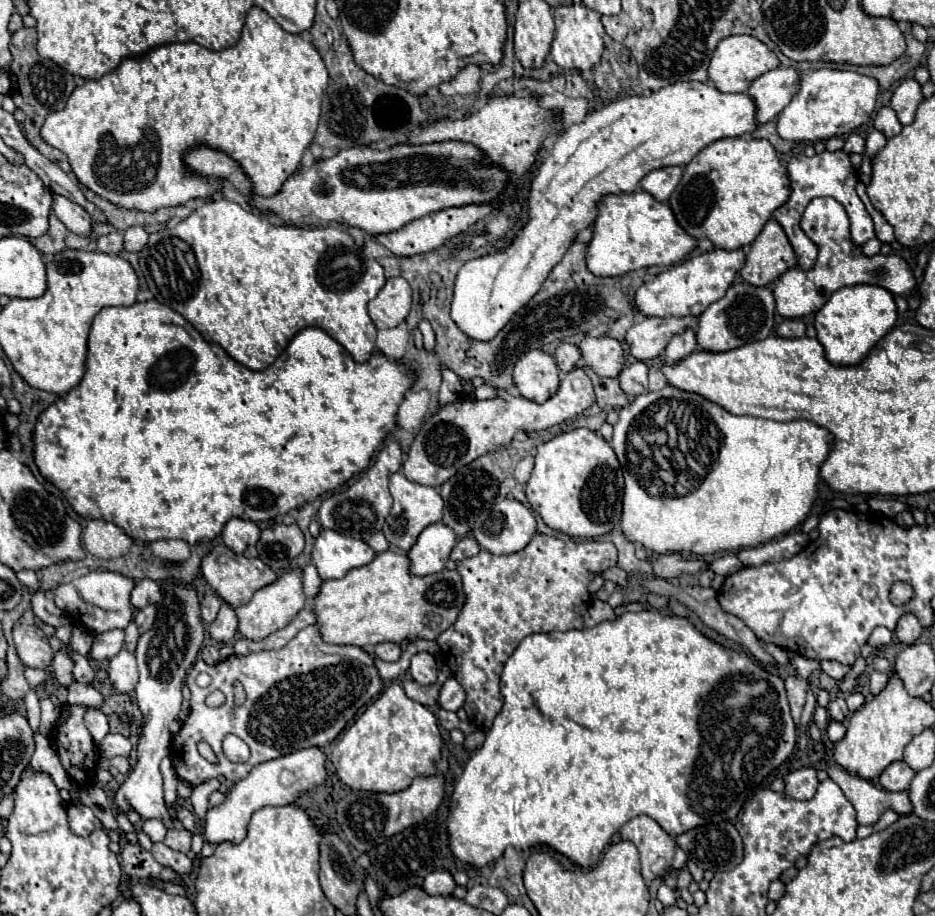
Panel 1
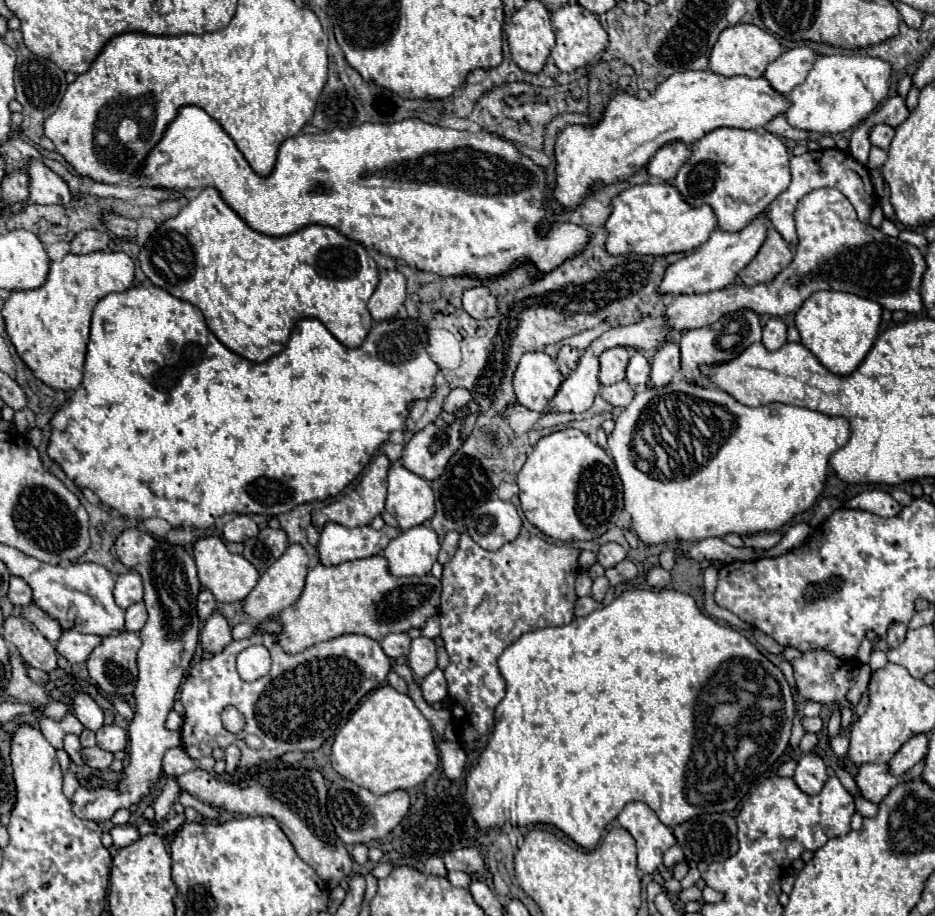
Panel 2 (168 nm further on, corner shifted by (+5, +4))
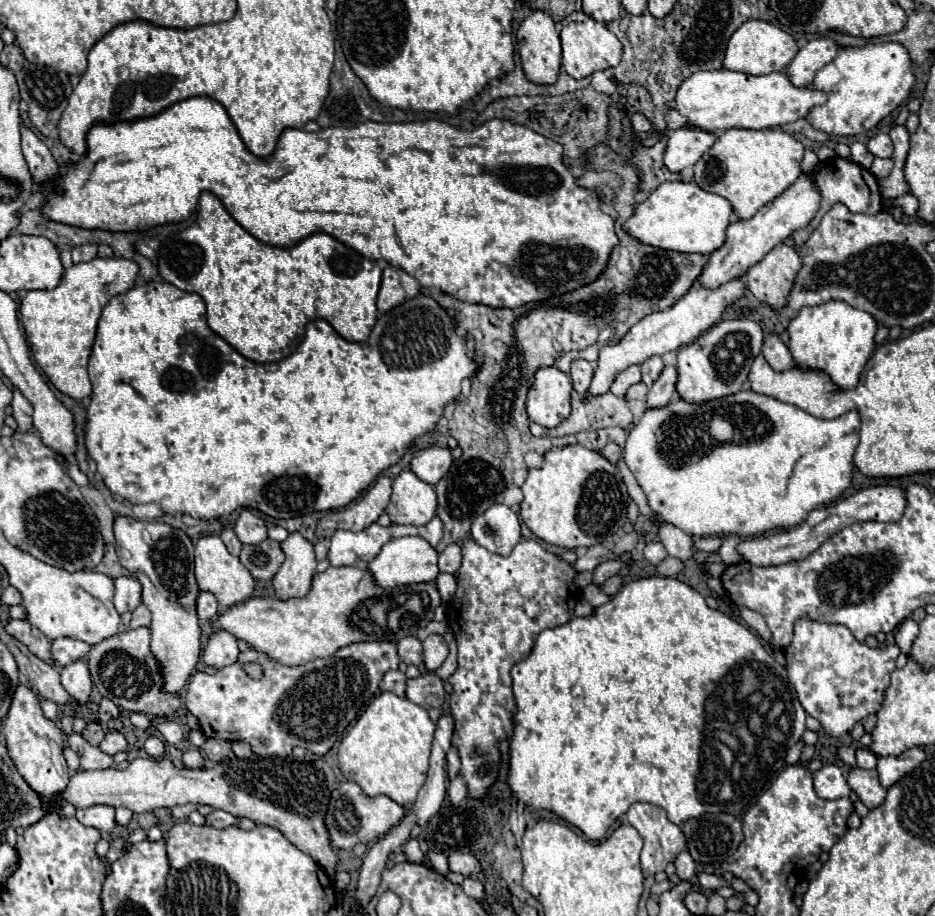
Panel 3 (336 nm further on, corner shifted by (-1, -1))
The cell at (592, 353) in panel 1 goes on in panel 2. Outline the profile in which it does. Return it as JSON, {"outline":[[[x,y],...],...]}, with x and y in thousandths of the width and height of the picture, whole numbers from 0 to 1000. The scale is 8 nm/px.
{"outline":[[[667,379],[650,381],[642,388],[642,416],[644,420],[657,420],[670,414],[670,401],[674,394],[674,383]]]}

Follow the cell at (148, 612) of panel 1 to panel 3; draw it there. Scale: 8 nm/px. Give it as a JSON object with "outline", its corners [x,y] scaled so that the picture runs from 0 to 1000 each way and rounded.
{"outline":[[[150,659],[143,668],[141,668],[141,677],[139,677],[139,681],[137,681],[137,686],[150,686],[150,683],[160,683],[160,666],[154,662],[154,659]]]}

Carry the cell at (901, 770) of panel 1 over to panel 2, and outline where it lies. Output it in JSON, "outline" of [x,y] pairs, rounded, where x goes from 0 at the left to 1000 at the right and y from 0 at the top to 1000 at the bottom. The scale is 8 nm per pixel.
{"outline":[[[924,833],[918,837],[918,844],[913,848],[916,859],[920,861],[920,868],[933,877],[941,877],[945,868],[960,855],[956,846],[952,846],[950,835],[937,835],[937,833]]]}

